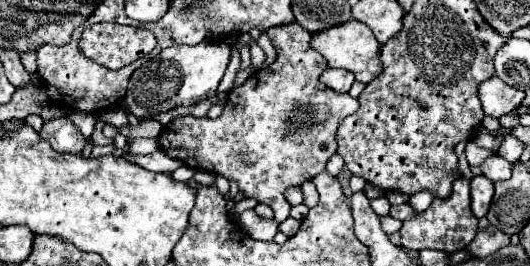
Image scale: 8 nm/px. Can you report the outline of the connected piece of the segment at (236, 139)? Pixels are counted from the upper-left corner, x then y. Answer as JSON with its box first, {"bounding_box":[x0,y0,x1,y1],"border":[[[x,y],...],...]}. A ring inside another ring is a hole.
{"bounding_box":[159,22,359,222],"border":[[[297,22],[285,26],[273,26],[267,30],[269,40],[281,50],[277,60],[257,70],[241,88],[233,88],[227,96],[223,114],[215,120],[195,118],[195,116],[177,116],[171,120],[159,134],[159,148],[177,160],[183,160],[189,168],[199,168],[205,172],[215,172],[225,178],[233,178],[239,184],[239,190],[247,198],[257,198],[275,212],[275,222],[289,217],[291,205],[281,194],[291,186],[301,186],[303,182],[315,178],[325,170],[327,160],[337,152],[335,132],[341,120],[353,114],[359,108],[359,102],[349,94],[339,94],[319,82],[319,76],[327,69],[326,60],[311,48],[311,34],[305,34]]]}

